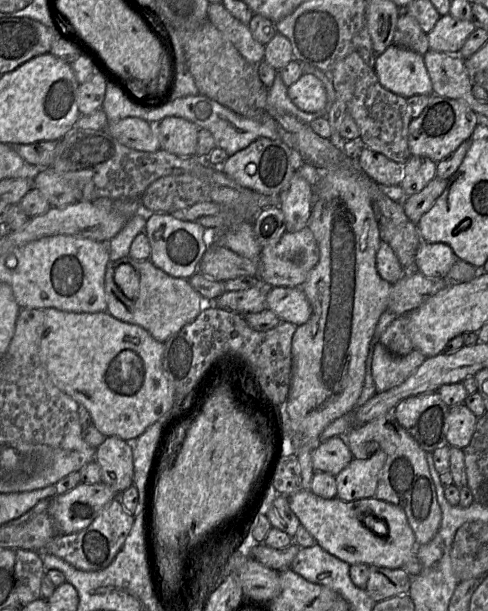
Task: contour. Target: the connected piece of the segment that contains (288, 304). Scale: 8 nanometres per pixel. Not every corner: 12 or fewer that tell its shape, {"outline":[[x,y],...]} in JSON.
{"outline":[[267,287],[281,321],[300,326],[311,316],[301,287]]}

